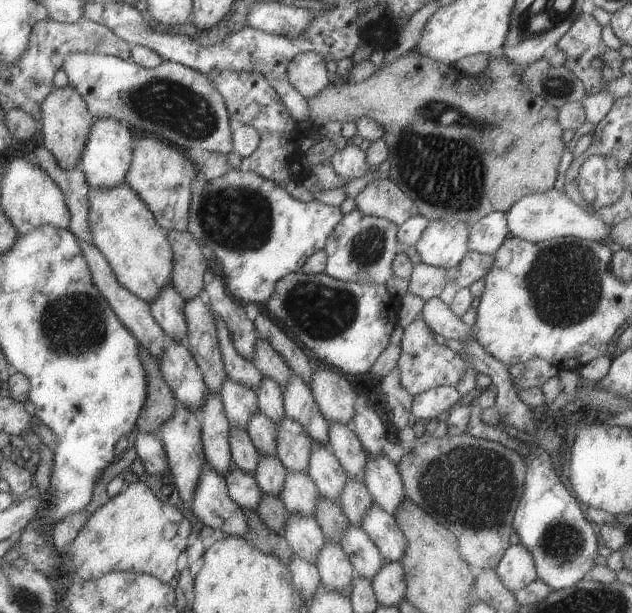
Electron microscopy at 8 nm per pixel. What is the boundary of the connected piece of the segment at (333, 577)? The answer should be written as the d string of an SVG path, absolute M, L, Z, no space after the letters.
M325 538L313 566L318 570L320 583L325 588L349 595L355 573L348 561L339 544Z

